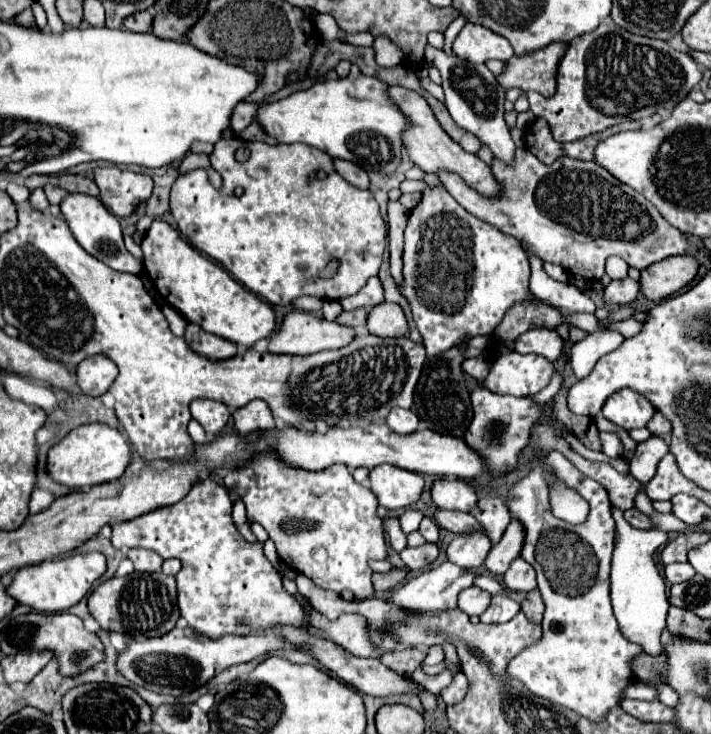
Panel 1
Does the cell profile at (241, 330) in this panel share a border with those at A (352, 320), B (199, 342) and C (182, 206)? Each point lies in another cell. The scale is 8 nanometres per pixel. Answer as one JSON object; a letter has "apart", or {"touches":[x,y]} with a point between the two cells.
{"A":"apart","B":{"touches":[214,334]},"C":{"touches":[223,267]}}

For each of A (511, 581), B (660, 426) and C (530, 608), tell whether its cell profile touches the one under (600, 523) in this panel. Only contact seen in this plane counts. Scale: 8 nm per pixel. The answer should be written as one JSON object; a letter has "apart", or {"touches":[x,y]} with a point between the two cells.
{"A":{"touches":[532,568]},"B":"apart","C":{"touches":[543,605]}}

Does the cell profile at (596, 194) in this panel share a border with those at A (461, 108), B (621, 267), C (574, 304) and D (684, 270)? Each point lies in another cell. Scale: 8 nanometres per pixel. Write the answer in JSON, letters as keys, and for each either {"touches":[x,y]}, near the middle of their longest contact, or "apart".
{"A":{"touches":[505,162]},"B":{"touches":[618,256]},"C":{"touches":[537,257]},"D":{"touches":[662,259]}}

